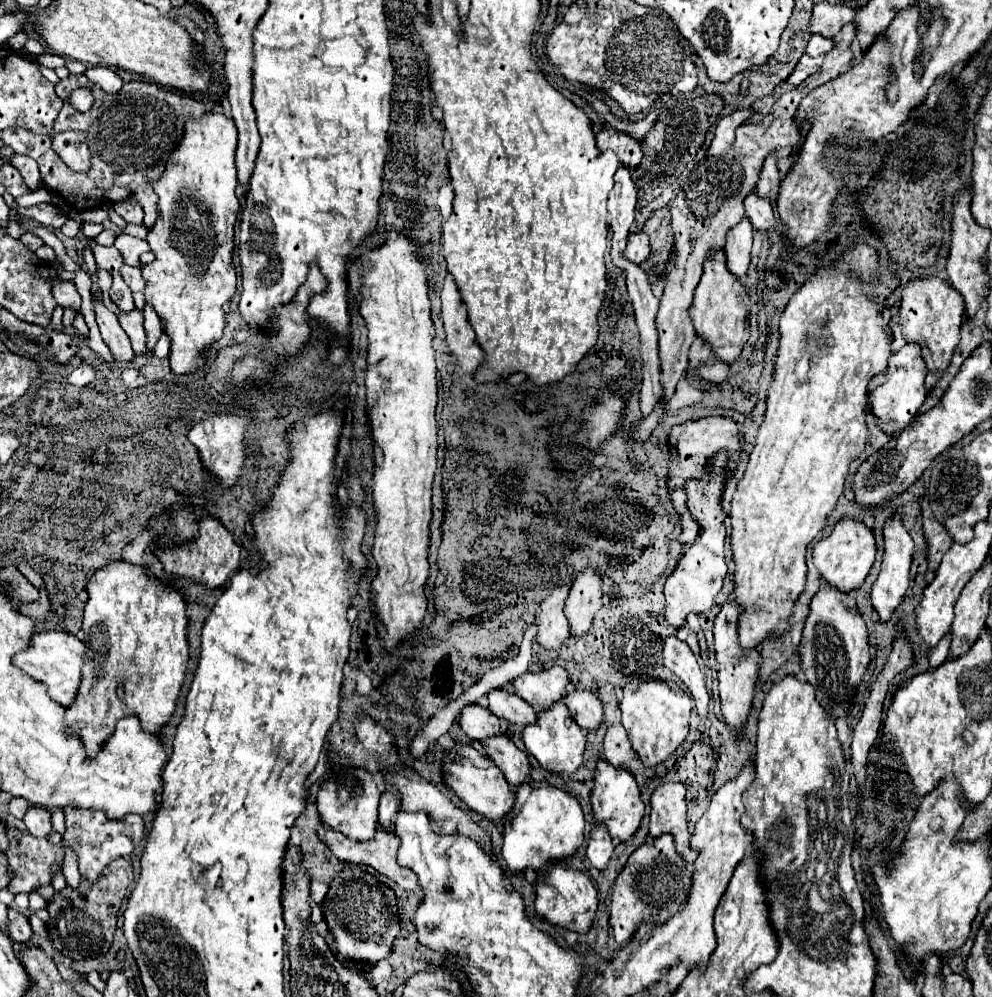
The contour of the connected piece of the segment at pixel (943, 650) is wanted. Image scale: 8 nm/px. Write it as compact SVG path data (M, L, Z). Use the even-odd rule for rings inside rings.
M946 634L946 638L944 638L944 640L940 640L940 642L930 650L930 668L940 666L940 664L948 658L950 642L952 642L952 634Z

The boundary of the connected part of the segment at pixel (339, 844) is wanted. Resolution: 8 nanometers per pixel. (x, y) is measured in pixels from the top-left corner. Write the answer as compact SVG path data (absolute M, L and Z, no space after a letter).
M378 826L378 832L376 832L376 838L370 840L370 842L356 842L356 840L350 840L348 836L332 830L332 828L318 828L318 834L320 838L330 846L332 854L340 860L348 860L348 862L354 862L354 864L368 864L372 866L374 870L378 870L380 874L388 876L390 880L394 880L398 886L406 888L406 890L414 890L418 892L420 890L420 884L416 882L416 876L412 874L412 870L404 870L404 866L398 864L396 856L398 856L398 848L400 848L400 842L398 842L398 836L396 834L388 834L384 828Z

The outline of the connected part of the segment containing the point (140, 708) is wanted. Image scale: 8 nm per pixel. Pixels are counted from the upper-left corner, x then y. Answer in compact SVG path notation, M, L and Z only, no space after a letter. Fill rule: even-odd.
M112 560L104 568L96 570L88 586L88 602L84 606L82 630L86 632L86 656L82 668L82 684L76 702L68 708L66 724L72 732L80 734L86 744L88 754L96 754L106 738L114 732L114 724L124 716L138 716L144 730L156 734L164 724L168 724L174 714L178 692L184 682L186 662L188 662L188 642L186 642L186 600L184 596L158 580L156 576L146 574L138 564L126 560ZM116 686L124 686L124 700L116 696Z

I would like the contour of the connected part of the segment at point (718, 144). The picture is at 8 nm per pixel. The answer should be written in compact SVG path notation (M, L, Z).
M748 108L748 110L738 110L730 116L724 116L716 128L716 136L710 144L710 150L708 150L708 156L716 156L716 154L724 154L724 150L728 150L728 146L734 142L734 130L748 122L750 116L752 116L754 108Z

